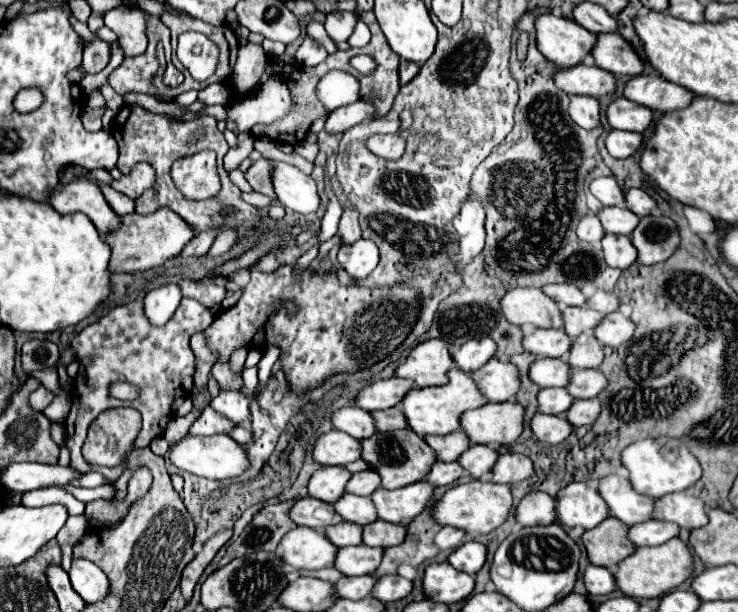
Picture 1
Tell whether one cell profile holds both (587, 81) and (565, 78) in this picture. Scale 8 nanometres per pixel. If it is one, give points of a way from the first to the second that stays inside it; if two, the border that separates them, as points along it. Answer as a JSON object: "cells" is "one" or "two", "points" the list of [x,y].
{"cells":"one","points":[[578,73]]}

